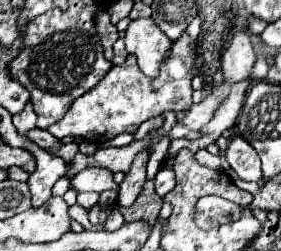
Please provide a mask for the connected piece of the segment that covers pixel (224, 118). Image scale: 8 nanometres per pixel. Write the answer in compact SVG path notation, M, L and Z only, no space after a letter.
M249 79L233 83L229 95L221 101L221 105L213 113L211 121L201 129L201 137L199 139L177 139L177 141L171 141L165 159L175 157L181 149L189 149L191 153L197 153L199 149L205 149L207 145L211 145L223 131L231 129L235 125L239 113L241 113L243 99L245 99L245 93L247 93L249 85L251 85Z

